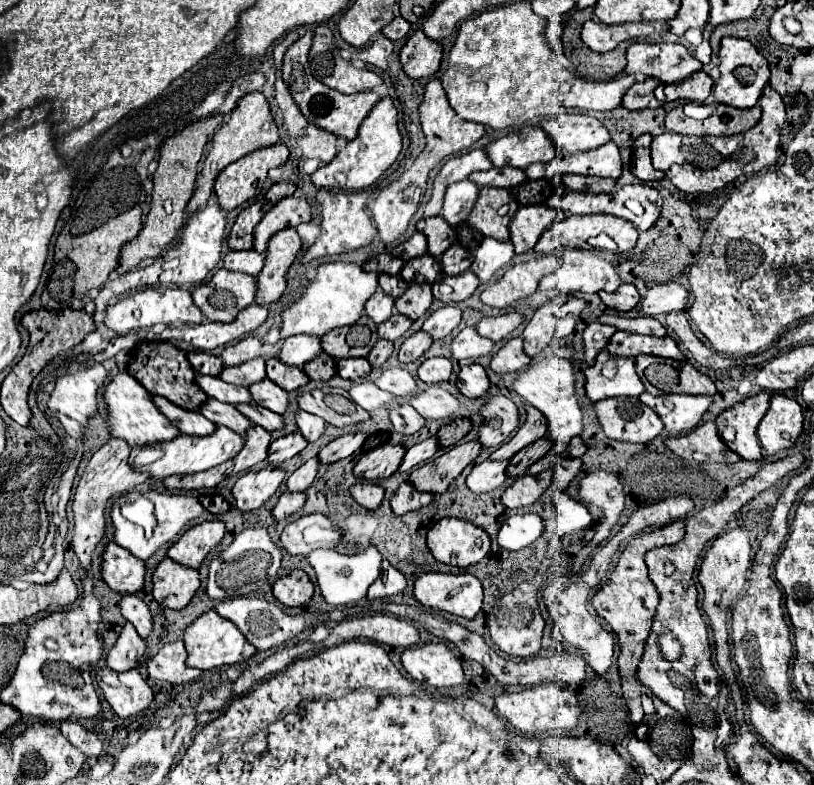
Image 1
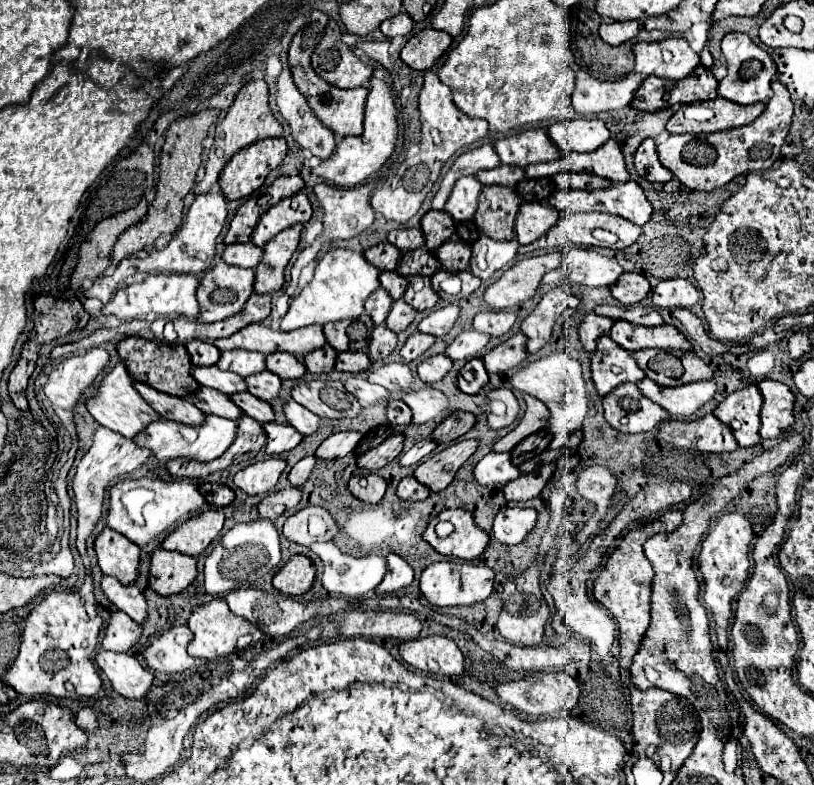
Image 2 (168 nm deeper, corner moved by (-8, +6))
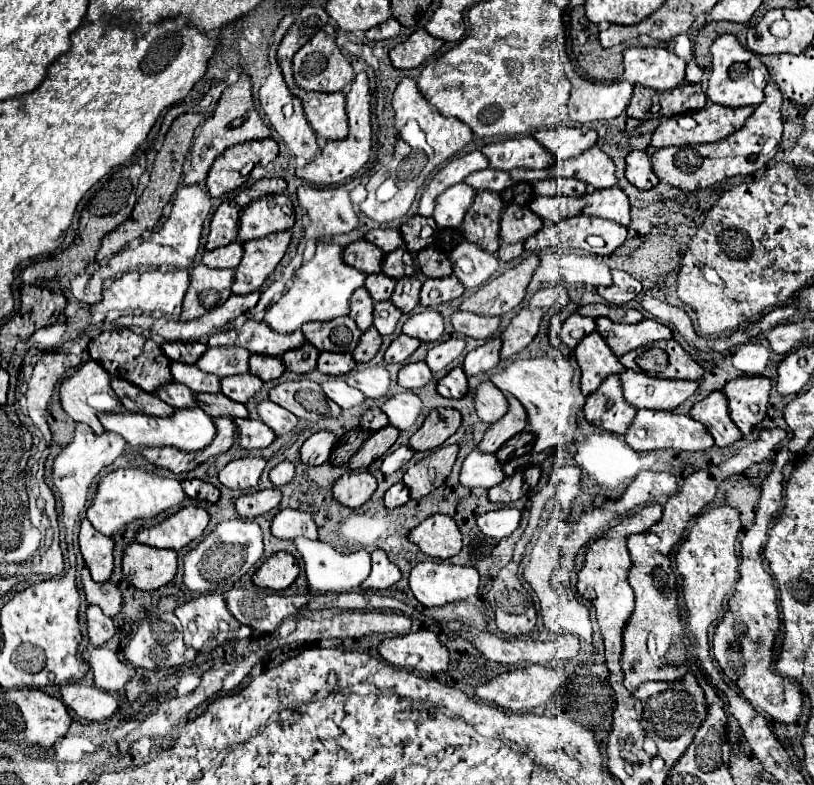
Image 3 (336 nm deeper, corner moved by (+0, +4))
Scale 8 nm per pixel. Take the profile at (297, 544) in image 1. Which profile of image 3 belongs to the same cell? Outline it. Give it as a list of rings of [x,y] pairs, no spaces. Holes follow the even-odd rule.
[[[283,508],[271,520],[271,534],[281,540],[291,540],[291,538],[299,538],[299,536],[317,538],[317,526],[315,526],[311,514],[301,512],[301,510]]]

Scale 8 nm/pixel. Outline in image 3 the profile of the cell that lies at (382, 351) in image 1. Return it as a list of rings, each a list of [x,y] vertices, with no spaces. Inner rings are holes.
[[[371,326],[361,334],[361,340],[357,344],[357,348],[353,350],[353,360],[355,362],[369,362],[377,350],[381,346],[381,334],[377,334],[377,330]]]

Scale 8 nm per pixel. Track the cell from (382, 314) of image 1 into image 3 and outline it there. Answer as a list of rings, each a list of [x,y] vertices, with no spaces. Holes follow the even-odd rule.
[[[359,288],[351,294],[351,312],[349,316],[355,320],[359,330],[367,330],[373,322],[373,300],[365,288]]]

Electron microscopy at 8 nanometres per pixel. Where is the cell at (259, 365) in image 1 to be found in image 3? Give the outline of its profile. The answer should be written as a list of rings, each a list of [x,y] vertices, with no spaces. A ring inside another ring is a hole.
[[[217,346],[207,348],[205,354],[197,360],[197,368],[203,372],[217,374],[219,378],[233,376],[233,374],[245,374],[249,370],[249,352],[245,348],[237,346]]]

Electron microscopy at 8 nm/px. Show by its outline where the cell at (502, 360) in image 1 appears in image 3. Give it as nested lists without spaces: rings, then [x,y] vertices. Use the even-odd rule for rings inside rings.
[[[489,340],[483,346],[479,346],[477,350],[469,352],[463,360],[463,372],[467,376],[475,376],[481,372],[487,372],[491,368],[495,368],[499,364],[499,350],[501,350],[501,340]]]

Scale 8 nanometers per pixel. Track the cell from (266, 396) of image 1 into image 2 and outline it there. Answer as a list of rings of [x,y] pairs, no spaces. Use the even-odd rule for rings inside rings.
[[[269,370],[253,374],[253,376],[245,378],[245,382],[247,382],[247,390],[265,402],[275,400],[279,396],[279,390],[281,390],[281,378],[277,378]]]

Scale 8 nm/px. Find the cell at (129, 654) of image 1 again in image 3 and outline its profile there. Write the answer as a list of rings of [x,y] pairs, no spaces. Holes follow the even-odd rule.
[[[87,606],[85,620],[87,620],[87,636],[93,646],[101,646],[107,640],[111,640],[117,630],[113,620],[109,616],[105,616],[99,606]]]

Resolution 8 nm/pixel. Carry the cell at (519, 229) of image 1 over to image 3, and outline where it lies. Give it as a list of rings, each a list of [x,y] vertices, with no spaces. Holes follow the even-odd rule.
[[[511,204],[501,214],[501,242],[519,242],[543,228],[543,220],[537,218],[527,206]]]

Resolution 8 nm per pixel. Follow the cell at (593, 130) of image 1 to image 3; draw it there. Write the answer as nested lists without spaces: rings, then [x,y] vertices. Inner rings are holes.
[[[559,126],[533,132],[533,138],[551,150],[555,158],[567,160],[583,154],[597,142],[597,132],[589,126]]]

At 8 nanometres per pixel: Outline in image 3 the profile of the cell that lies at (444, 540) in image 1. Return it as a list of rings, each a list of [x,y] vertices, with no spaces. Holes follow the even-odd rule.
[[[433,514],[409,532],[409,540],[431,558],[451,558],[461,550],[461,532],[453,518]]]

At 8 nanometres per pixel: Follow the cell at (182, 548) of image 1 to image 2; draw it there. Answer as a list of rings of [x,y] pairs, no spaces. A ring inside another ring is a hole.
[[[209,510],[183,522],[175,532],[163,540],[165,550],[177,550],[197,558],[221,532],[225,522],[223,510]]]

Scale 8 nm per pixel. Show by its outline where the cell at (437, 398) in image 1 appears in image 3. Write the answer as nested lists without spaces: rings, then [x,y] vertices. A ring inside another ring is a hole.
[[[411,390],[389,396],[377,406],[381,408],[381,412],[385,412],[385,416],[389,418],[389,424],[399,430],[407,430],[413,422],[417,422],[421,412],[421,400]]]

